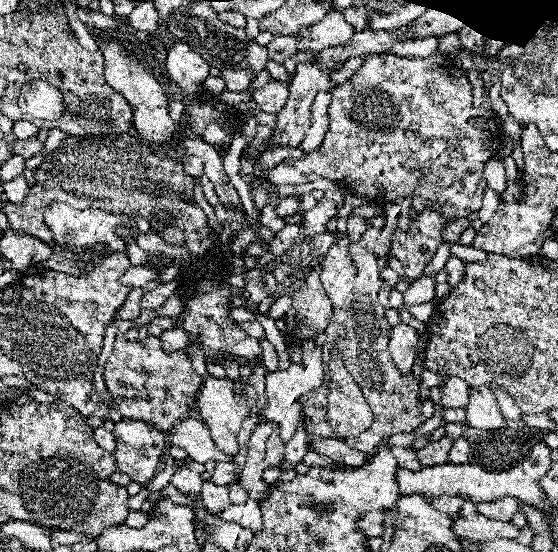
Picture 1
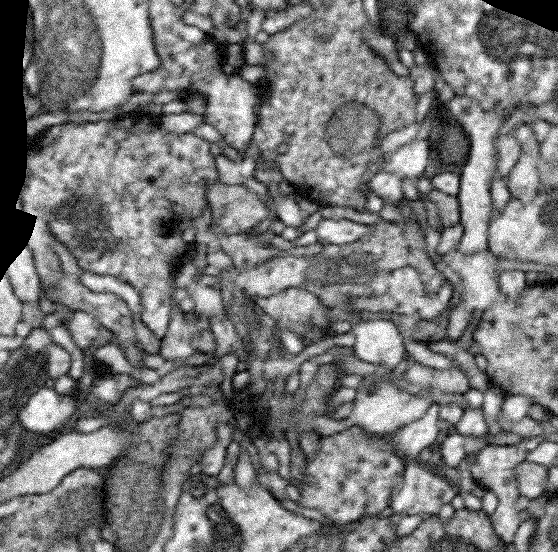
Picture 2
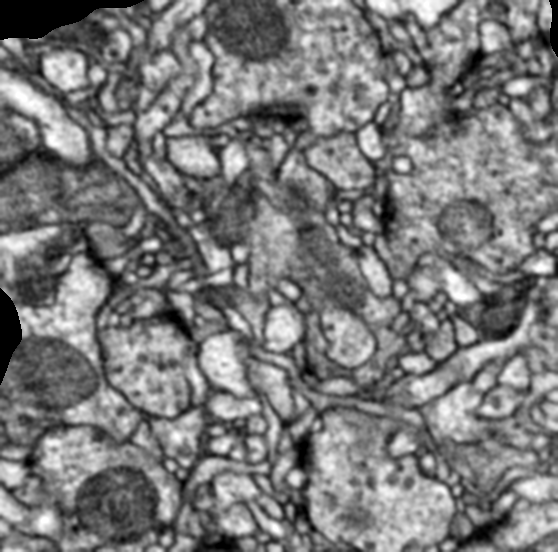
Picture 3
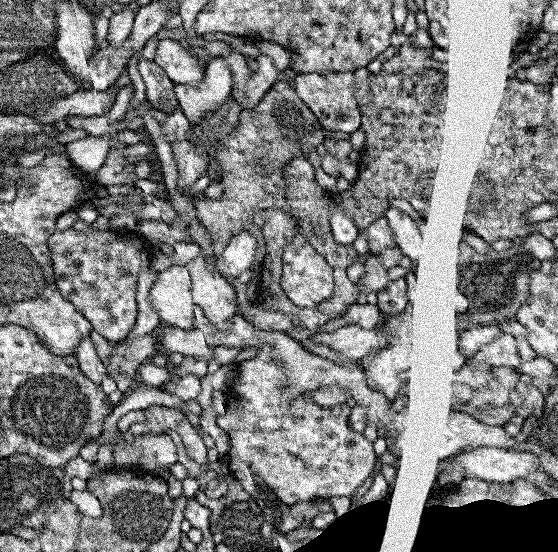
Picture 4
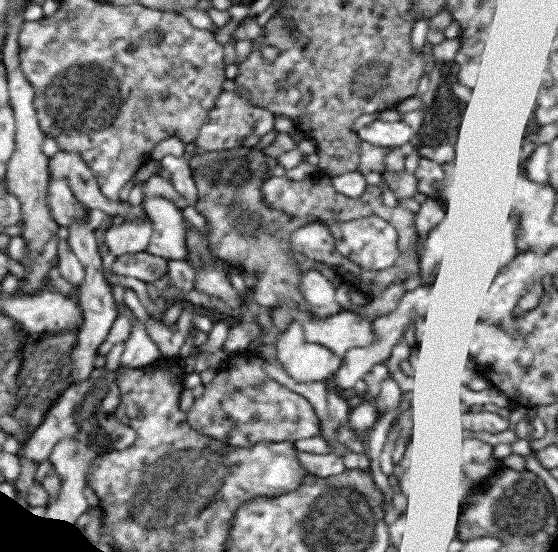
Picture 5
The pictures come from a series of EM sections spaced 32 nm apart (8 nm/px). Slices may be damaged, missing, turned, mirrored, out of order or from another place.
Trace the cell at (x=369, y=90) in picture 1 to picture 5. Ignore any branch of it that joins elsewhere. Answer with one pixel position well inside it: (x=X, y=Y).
(x=111, y=83)

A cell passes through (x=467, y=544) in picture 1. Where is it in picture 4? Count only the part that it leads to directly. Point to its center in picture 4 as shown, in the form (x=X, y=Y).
(x=535, y=400)

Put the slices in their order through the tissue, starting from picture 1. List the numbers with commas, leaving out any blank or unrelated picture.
1, 2, 3, 4, 5

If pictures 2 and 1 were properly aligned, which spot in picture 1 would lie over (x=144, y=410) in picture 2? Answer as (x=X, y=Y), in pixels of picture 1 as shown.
(x=196, y=168)

